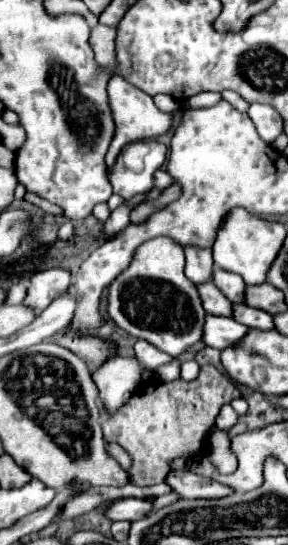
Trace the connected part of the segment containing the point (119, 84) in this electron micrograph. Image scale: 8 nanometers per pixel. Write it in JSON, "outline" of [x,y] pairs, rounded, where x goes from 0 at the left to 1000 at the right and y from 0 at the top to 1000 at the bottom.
{"outline":[[[392,139],[375,150],[375,187],[382,187],[382,202],[389,202],[389,217],[403,224],[403,242],[389,253],[389,264],[375,272],[375,286],[403,290],[410,279],[472,257],[514,257],[514,253],[542,253],[556,246],[569,246],[590,228],[597,228],[597,209],[569,209],[556,206],[535,187],[528,176],[500,172],[493,165],[479,165],[472,158],[444,154],[417,139]]]}

